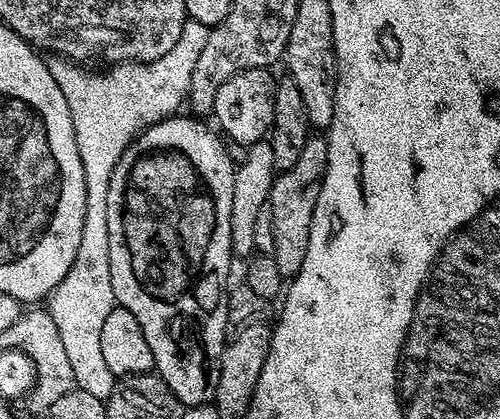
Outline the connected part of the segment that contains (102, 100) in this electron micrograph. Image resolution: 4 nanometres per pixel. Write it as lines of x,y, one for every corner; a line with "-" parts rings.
192,19
186,20
183,35
179,35
179,43
154,61
126,61
108,66
106,73
92,73
89,67
82,67
67,57
53,55
47,64
55,83
61,85
63,95
69,98
71,123
75,127
75,143
83,150
86,162
85,181
87,183
87,215
83,215
83,235
79,238
79,251
75,251
75,261
71,263
71,271
55,286
47,298
47,310
55,321
63,342
64,353
71,363
76,388
87,391
87,395
95,395
95,399
106,402
111,391
117,386
118,378
107,367
103,359
103,346
99,344
99,335
103,331
103,319
111,315
115,307
115,291
111,287
111,243
107,243
107,187
111,175
115,171
115,163
123,155
123,151
141,134
155,123
165,121
178,112
180,105
186,104
191,85
191,71
195,71
195,63
203,47
207,47
207,35
210,26

